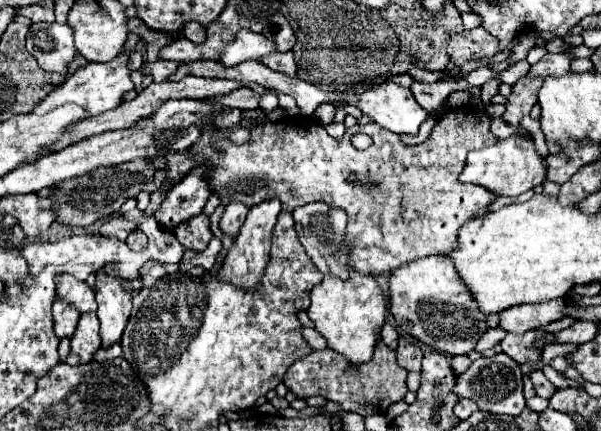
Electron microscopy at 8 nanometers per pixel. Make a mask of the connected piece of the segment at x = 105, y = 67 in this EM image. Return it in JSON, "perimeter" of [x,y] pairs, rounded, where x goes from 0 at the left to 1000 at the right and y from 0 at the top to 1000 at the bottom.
{"perimeter":[[[201,121],[181,144],[151,144],[145,153],[131,158],[118,181],[108,186],[105,200],[92,204],[92,213],[85,213],[75,232],[68,232],[68,241],[62,241],[62,251],[55,260],[75,265],[78,255],[88,255],[92,246],[101,246],[108,237],[125,237],[125,241],[138,246],[141,255],[151,255],[151,265],[158,265],[158,269],[168,260],[188,255],[191,246],[198,246],[205,237],[205,218],[225,204],[225,195],[218,186],[218,162],[215,162],[215,130],[218,130],[218,121]]]}

